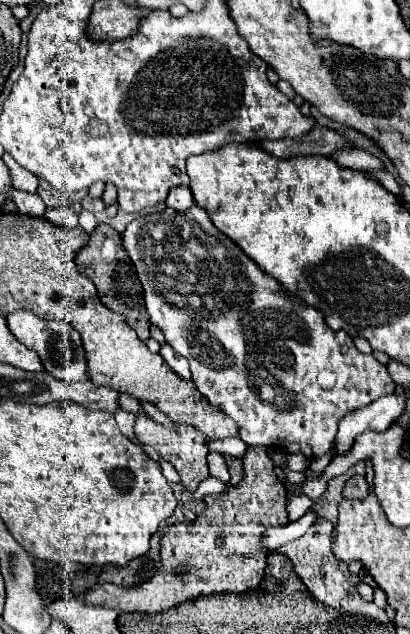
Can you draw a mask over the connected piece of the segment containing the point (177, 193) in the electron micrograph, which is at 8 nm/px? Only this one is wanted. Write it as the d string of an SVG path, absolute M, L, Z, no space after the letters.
M172 187L172 191L166 197L166 205L176 211L184 211L184 209L192 207L194 197L190 193L190 187Z

